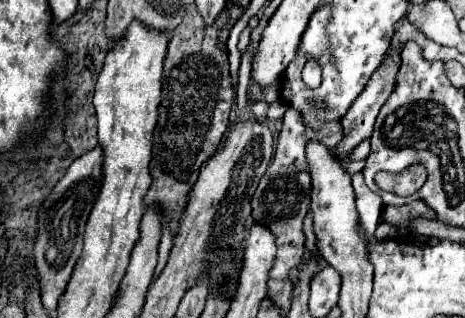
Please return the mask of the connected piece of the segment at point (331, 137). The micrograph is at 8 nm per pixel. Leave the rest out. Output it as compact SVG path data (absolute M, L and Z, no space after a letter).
M288 108L284 114L284 126L278 138L278 146L276 146L276 154L274 154L274 162L270 164L270 168L266 170L266 174L262 176L258 190L254 192L252 198L252 218L264 226L268 226L272 230L272 234L276 236L276 246L278 246L278 254L274 260L274 268L270 270L270 278L288 278L292 268L298 268L302 264L302 256L304 256L304 234L302 234L302 220L308 212L308 204L310 204L310 176L308 176L308 168L306 168L306 142L308 140L322 140L322 144L326 144L328 148L334 148L342 142L342 124L340 122L328 122L322 124L322 128L314 130L310 124L306 124L306 120L302 118L302 114L298 114L294 108Z

